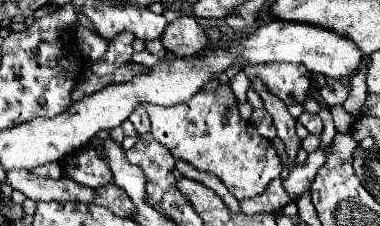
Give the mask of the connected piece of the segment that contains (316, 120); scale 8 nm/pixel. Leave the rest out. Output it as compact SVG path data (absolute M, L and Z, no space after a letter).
M303 112L299 116L299 122L309 130L309 134L321 134L323 132L323 122L317 114L309 114L309 112Z

